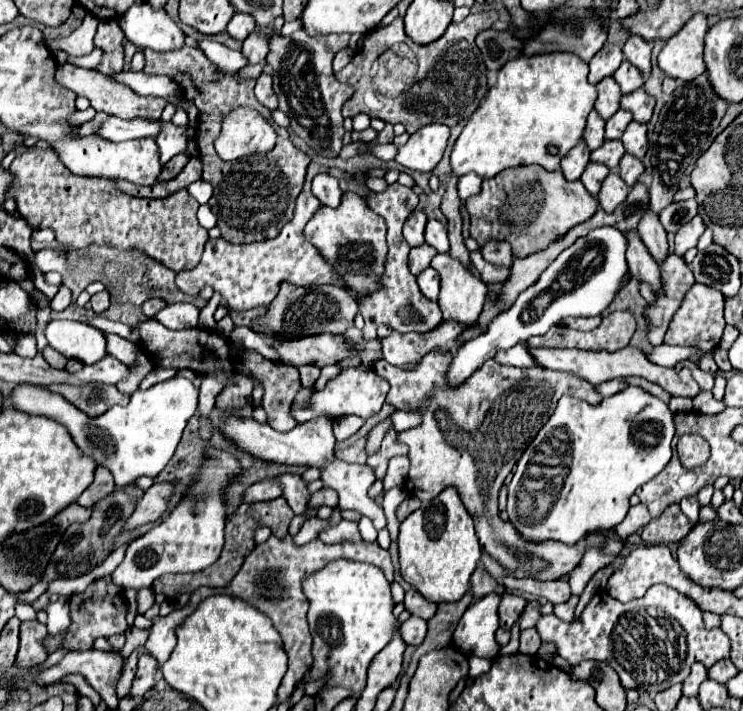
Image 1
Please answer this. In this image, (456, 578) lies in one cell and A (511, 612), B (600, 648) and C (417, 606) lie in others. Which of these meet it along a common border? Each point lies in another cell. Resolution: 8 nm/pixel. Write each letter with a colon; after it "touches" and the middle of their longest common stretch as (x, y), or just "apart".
A: apart
B: apart
C: touches (423, 595)

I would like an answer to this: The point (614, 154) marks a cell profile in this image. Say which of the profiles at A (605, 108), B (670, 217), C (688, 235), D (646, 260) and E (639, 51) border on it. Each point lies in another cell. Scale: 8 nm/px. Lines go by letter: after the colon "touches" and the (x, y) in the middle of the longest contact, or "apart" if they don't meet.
A: apart
B: apart
C: apart
D: apart
E: apart

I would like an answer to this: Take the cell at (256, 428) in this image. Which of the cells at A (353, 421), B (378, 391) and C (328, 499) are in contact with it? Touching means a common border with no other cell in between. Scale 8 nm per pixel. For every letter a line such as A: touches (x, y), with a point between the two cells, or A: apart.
A: touches (332, 431)
B: touches (315, 416)
C: touches (336, 493)

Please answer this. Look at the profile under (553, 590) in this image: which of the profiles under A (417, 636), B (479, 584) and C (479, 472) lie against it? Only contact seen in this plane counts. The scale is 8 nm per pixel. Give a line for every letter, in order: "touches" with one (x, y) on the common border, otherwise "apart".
A: apart
B: touches (502, 584)
C: touches (535, 578)

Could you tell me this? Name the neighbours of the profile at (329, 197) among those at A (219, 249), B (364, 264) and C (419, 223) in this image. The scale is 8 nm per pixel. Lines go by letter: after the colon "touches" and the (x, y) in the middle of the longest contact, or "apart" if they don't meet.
A: touches (316, 197)
B: touches (332, 206)
C: apart

